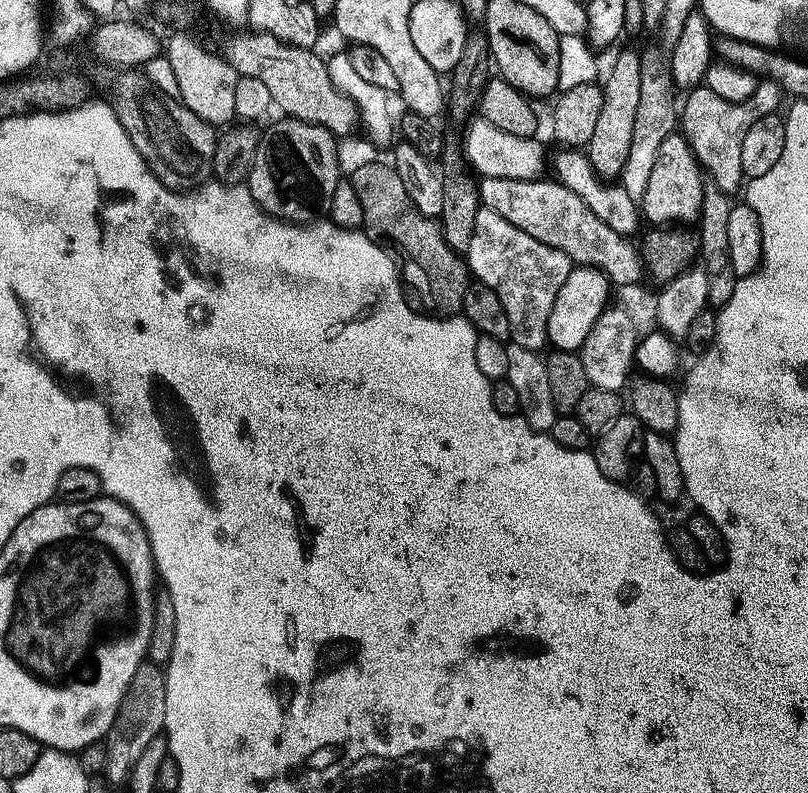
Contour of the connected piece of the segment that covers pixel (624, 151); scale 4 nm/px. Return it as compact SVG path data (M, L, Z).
M626 50L619 54L607 82L604 82L604 106L594 136L586 148L597 175L604 180L616 180L625 169L628 156L634 153L634 138L638 136L636 128L639 99L641 97L641 53Z

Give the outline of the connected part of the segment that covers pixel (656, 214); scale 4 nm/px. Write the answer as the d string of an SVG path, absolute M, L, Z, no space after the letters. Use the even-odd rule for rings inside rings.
M672 132L665 138L667 139L660 146L660 152L663 155L662 160L655 167L652 166L650 170L650 182L648 182L645 196L640 203L641 215L647 223L658 218L666 226L695 225L699 223L704 205L706 182L703 173L687 137L681 133Z

